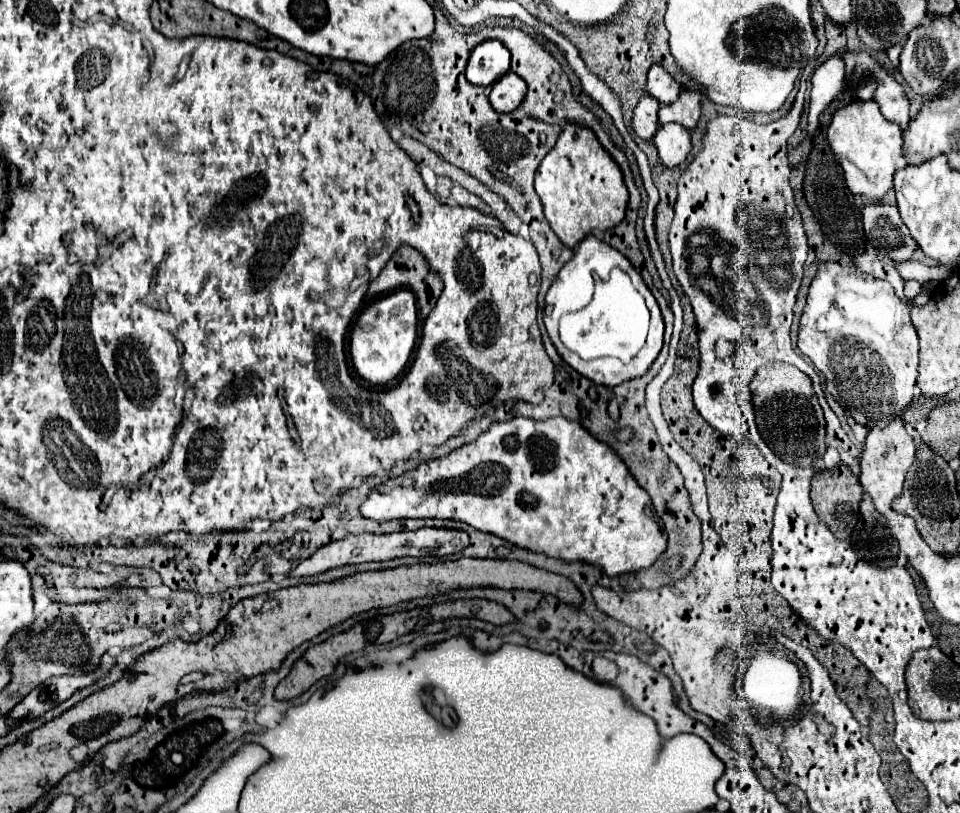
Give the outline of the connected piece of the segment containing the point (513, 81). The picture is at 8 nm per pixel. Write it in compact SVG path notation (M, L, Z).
M508 72L506 76L502 76L494 86L492 86L492 92L490 92L490 104L496 112L514 112L522 100L524 100L524 94L526 94L526 82Z

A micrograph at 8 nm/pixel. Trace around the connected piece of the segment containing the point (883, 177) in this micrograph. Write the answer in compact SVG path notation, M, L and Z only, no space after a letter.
M854 100L852 104L836 110L826 140L844 168L846 184L852 194L880 200L892 188L894 172L908 166L908 160L902 154L904 140L900 126L886 120L874 100Z

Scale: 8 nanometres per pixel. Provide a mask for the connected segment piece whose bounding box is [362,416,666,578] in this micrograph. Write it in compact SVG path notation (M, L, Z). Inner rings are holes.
M514 416L508 422L494 422L476 442L452 450L440 460L422 462L416 470L388 480L366 498L362 514L370 520L460 520L480 532L496 534L514 546L524 546L524 550L548 554L548 558L588 562L612 578L650 568L666 550L664 530L654 516L646 514L650 504L648 492L638 486L620 456L608 444L588 434L578 422L566 418L532 420Z

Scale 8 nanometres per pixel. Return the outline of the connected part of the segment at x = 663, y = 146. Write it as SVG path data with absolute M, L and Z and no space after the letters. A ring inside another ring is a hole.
M664 124L652 138L652 144L658 150L658 156L666 168L682 164L692 148L690 134L680 124Z

